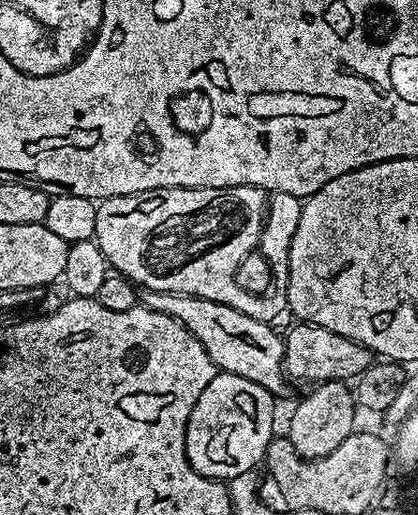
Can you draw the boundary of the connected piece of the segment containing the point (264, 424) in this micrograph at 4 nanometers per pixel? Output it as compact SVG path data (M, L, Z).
M221 371L215 372L212 383L204 387L204 395L196 399L196 407L192 407L192 415L186 428L186 454L188 463L200 475L210 477L214 481L229 483L236 475L250 470L257 470L263 464L266 448L275 436L274 404L276 398L264 387L252 383L248 379L240 379L240 375L232 375Z

